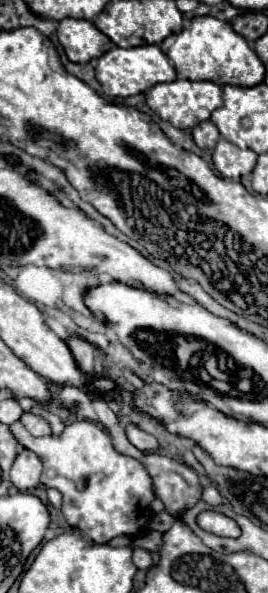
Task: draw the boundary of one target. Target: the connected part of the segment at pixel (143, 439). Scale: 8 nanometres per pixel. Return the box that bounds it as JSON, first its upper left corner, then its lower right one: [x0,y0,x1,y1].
[125,424,159,452]

